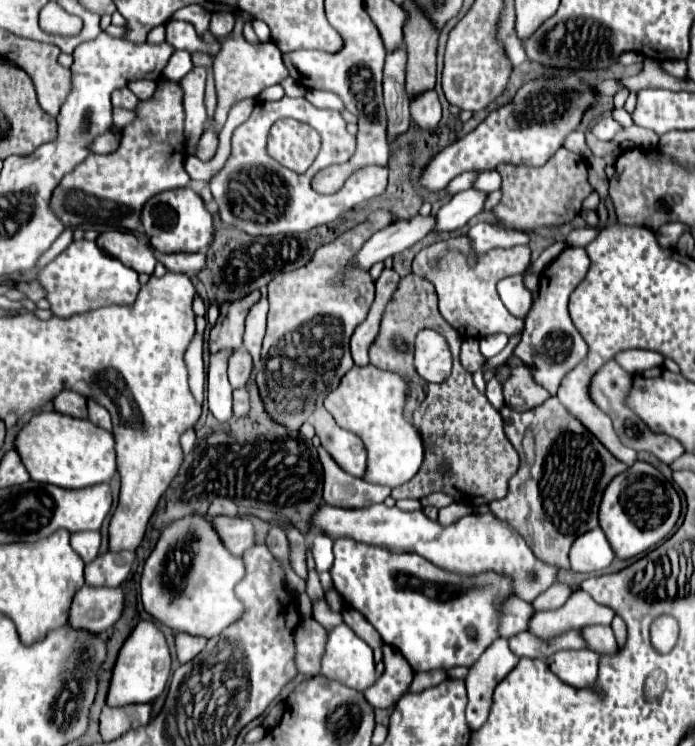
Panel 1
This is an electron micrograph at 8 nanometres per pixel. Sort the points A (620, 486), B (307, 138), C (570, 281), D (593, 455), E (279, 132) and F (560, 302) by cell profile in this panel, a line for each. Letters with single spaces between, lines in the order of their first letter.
A
B E
C F
D

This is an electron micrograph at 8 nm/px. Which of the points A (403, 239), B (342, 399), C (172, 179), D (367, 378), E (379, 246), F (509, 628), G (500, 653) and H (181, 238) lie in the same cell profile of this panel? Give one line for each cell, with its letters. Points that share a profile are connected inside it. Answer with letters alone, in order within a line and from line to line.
A E
B D
C
F
G
H

